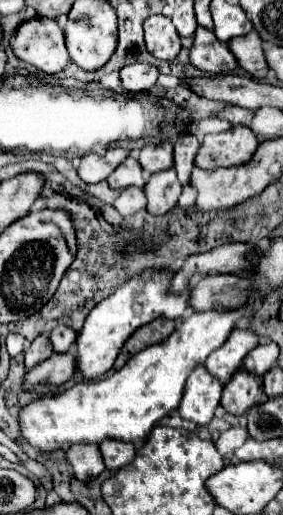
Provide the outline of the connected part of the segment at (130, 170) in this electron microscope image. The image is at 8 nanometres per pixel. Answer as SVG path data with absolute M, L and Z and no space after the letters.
M129 155L107 177L107 183L109 183L111 189L125 189L125 187L139 187L141 189L145 185L145 179L143 179L143 169L141 169L139 161Z

